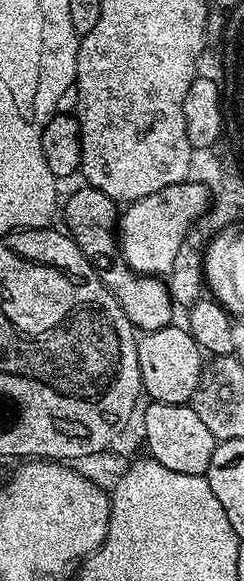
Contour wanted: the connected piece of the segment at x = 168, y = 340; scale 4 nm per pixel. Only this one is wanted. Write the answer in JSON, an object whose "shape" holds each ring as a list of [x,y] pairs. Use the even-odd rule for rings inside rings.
{"shape":[[[174,327],[147,332],[138,340],[142,390],[156,404],[190,404],[204,367],[204,353],[192,334],[185,327]]]}

